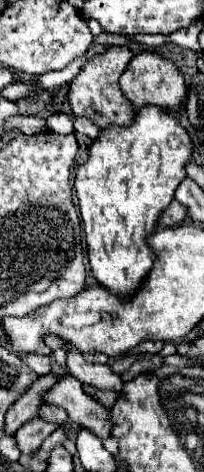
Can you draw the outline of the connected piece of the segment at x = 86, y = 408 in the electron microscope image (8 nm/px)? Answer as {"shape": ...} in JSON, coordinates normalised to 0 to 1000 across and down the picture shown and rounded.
{"shape":[[[343,790],[294,799],[284,816],[265,816],[216,833],[216,854],[324,867],[343,892],[441,909],[490,930],[515,932],[520,926],[539,926],[539,909],[549,909],[539,871],[451,841],[431,841],[402,828],[402,811],[363,803]]]}

